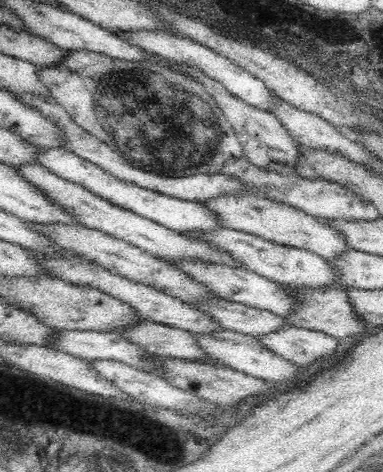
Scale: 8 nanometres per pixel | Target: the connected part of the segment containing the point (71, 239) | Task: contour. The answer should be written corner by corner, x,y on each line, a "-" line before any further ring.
29,223
29,227
32,230
45,234
64,248
69,248
76,253
80,253
80,255
84,255
86,259
94,261
96,265
100,265
103,269
113,270
130,280
164,292
174,298
180,299
182,302
198,304
204,301
211,301
212,299
222,299
207,286
194,280
187,272
176,267
176,265
151,256
129,242
115,239
105,232
86,228
84,225
64,225
62,223
53,225

